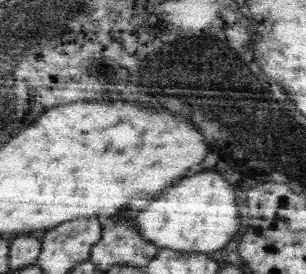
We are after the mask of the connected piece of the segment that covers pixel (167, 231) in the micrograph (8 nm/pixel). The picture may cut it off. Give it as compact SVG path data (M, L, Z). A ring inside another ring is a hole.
M198 173L170 187L162 197L152 199L148 209L140 210L134 217L134 225L145 235L146 241L152 241L159 248L212 255L212 251L222 250L236 235L236 217L238 209L230 183L226 183L218 173Z

